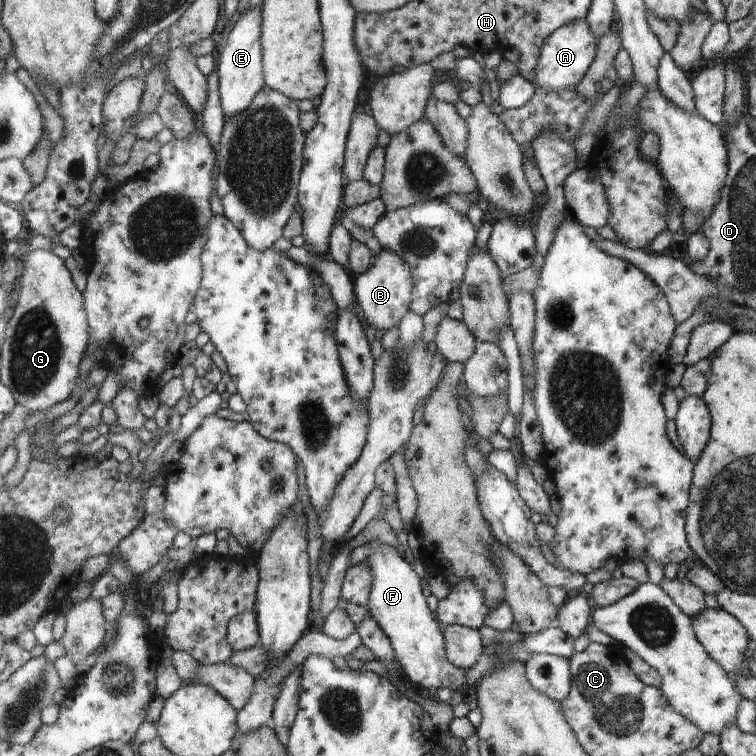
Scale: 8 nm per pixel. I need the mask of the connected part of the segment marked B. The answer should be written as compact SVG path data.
M382 248L378 256L373 257L370 268L352 279L353 291L359 306L359 313L364 325L370 323L381 336L385 331L394 328L410 310L413 292L413 270L401 256Z

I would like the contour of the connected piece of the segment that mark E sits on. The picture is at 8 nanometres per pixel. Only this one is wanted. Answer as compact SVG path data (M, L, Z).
M262 9L246 10L234 30L221 46L221 59L218 72L220 76L220 96L226 122L240 112L244 112L250 103L257 98L265 83L262 76Z

